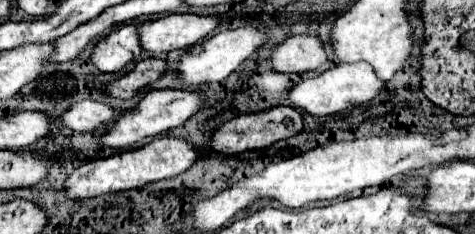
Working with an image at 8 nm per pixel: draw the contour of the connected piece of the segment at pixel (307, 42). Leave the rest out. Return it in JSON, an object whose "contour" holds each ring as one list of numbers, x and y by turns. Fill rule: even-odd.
{"contour":[[294,35,272,47,270,63,276,73,304,73,320,67,326,61,326,51,318,37]]}

